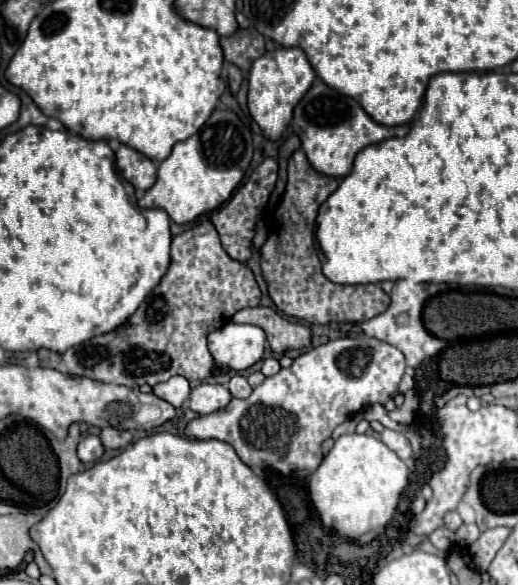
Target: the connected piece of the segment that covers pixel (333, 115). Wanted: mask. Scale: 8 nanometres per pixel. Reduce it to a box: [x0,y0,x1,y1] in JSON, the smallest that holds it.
[291,80,409,178]

